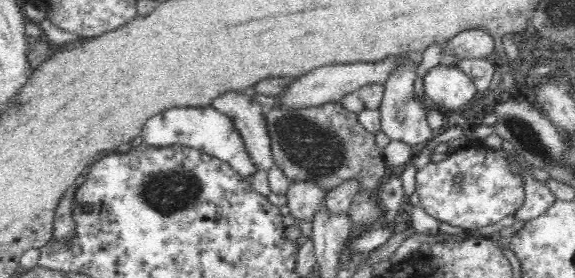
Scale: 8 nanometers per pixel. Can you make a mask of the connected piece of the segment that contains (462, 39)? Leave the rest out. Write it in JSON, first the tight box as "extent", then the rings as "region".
{"extent":[444,28,497,65],"region":[[[471,28],[456,34],[445,45],[444,54],[453,59],[455,65],[455,54],[458,58],[489,59],[497,42],[488,30],[483,28]]]}

